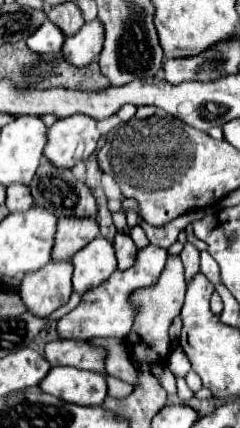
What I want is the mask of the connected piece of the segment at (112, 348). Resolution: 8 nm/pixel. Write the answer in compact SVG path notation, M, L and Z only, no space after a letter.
M109 337L109 339L89 339L89 343L105 349L105 371L107 371L107 375L119 377L127 383L137 381L137 373L135 373L133 365L129 363L129 355L125 351L123 341Z

